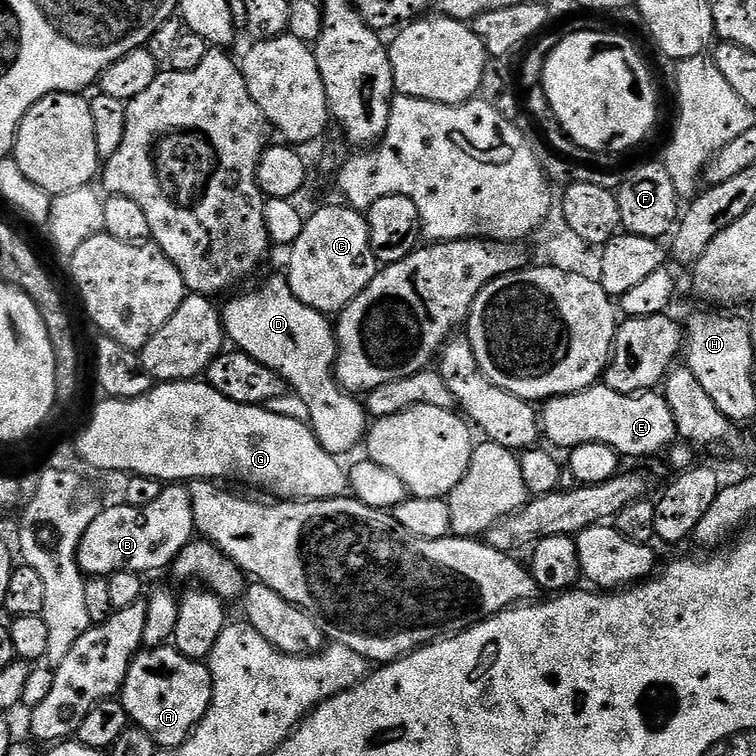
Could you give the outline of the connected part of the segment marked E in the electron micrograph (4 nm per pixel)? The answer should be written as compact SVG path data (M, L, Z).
M603 382L594 383L574 394L543 401L538 419L543 439L548 439L553 449L571 450L598 442L610 446L624 458L663 453L678 436L674 414L659 391L649 390L627 396L618 390L610 390L610 386Z

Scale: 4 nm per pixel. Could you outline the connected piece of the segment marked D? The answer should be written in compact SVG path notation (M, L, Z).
M283 275L272 276L261 288L253 290L249 296L236 296L228 305L223 305L224 330L229 341L232 340L239 351L245 352L250 358L270 366L270 370L280 373L286 381L287 387L295 395L300 396L306 406L310 406L310 427L316 435L316 440L327 452L333 456L343 457L343 452L351 448L361 447L366 433L370 427L370 417L365 405L360 404L355 395L344 391L336 380L336 334L334 324L325 313L314 310L301 302L292 293Z

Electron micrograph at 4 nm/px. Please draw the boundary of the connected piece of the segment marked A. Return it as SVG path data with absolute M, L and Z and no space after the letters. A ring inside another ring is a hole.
M175 646L144 648L132 659L118 699L126 706L129 721L150 734L157 749L182 746L210 706L212 675L207 663L190 659Z

